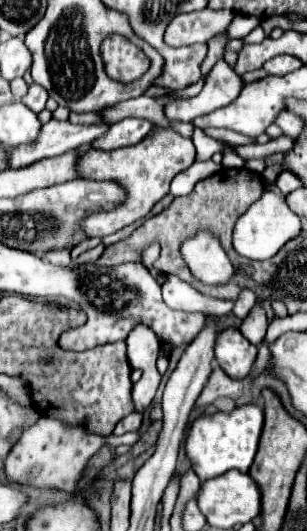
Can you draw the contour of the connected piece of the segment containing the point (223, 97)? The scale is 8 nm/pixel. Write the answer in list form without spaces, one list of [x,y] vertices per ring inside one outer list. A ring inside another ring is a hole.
[[[220,59],[214,65],[214,69],[208,73],[200,95],[186,99],[186,101],[168,103],[164,107],[164,113],[170,119],[192,121],[194,117],[200,117],[204,113],[210,113],[214,109],[220,109],[220,107],[232,103],[238,97],[242,87],[244,87],[242,79],[234,73],[234,69],[224,59]]]

